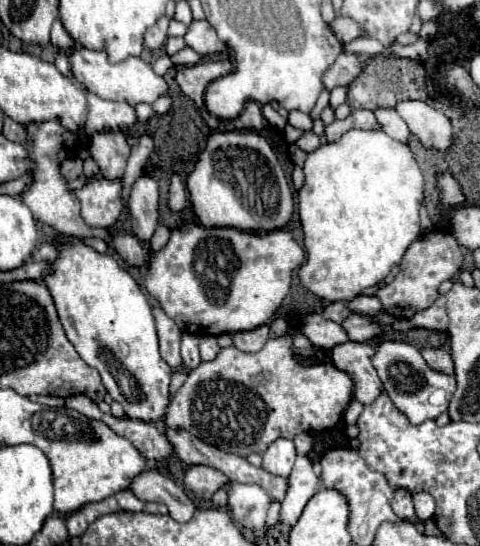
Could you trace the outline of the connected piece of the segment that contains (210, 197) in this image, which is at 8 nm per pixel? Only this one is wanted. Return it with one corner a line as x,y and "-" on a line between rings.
224,131
212,133
208,137
206,149
200,153
194,171
190,173
186,187
190,191
190,201
194,213
204,227
238,227
242,231
266,233
284,227
294,213
294,197
278,163
276,153
256,131

